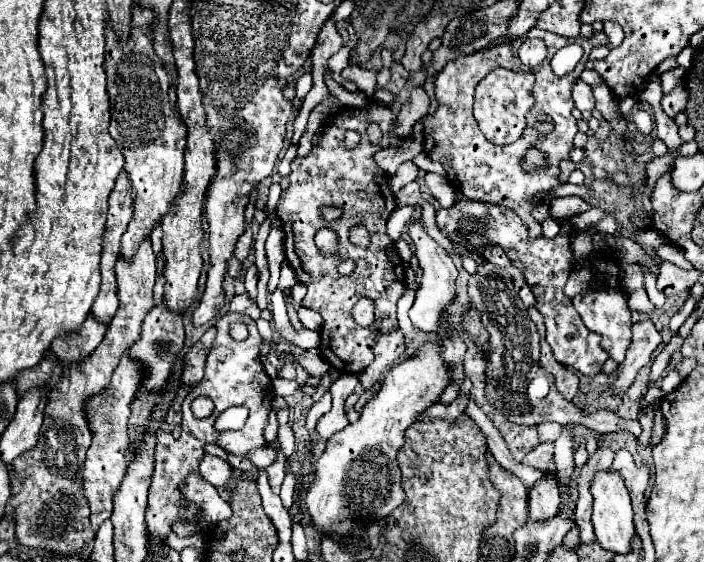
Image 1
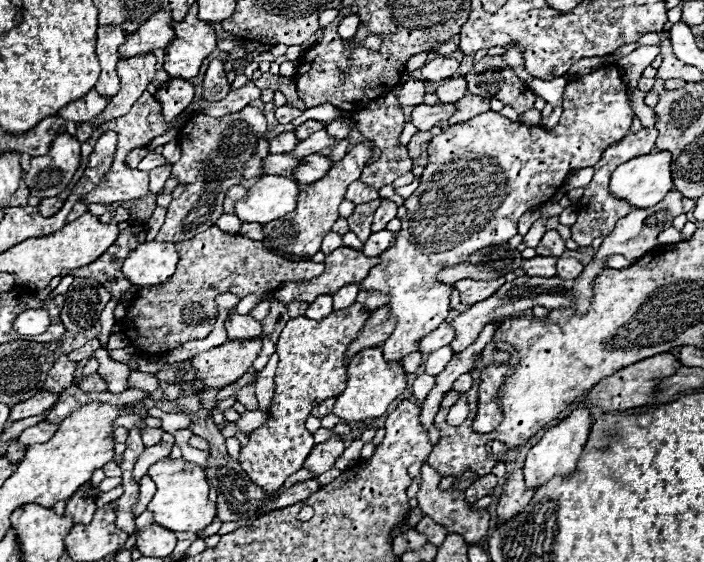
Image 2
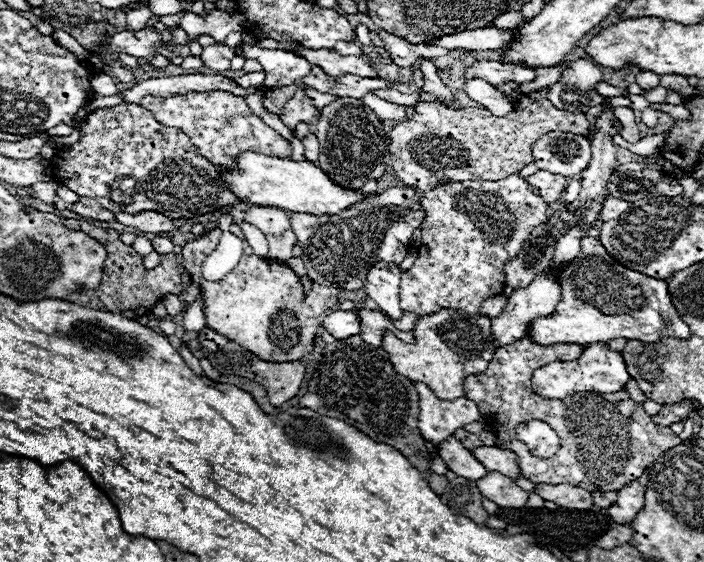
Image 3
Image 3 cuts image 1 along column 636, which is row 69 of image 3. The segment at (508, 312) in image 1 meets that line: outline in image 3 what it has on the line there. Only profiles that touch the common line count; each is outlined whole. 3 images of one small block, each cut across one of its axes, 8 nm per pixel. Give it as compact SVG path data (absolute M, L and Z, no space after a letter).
M422 60L420 62L420 70L424 74L424 86L422 90L428 92L428 94L434 94L438 96L442 102L446 104L452 104L454 102L454 96L450 92L450 88L440 80L440 76L436 74L436 68L434 68L434 62L432 60Z

